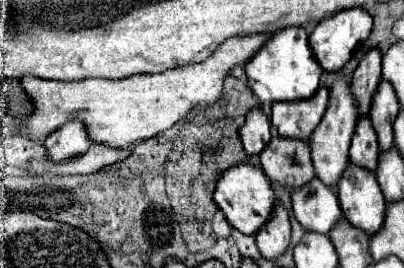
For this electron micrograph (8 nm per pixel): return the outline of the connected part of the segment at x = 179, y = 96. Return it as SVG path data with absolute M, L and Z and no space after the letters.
M270 32L250 34L242 38L226 40L210 58L198 64L170 68L158 74L136 74L124 80L80 80L80 82L54 82L24 76L20 82L32 96L34 112L24 118L22 134L32 140L42 140L70 118L80 118L88 124L88 134L96 144L110 144L114 148L128 148L136 142L144 142L174 124L186 120L196 108L212 106L220 100L224 78L234 66L246 66L258 50L272 38Z

